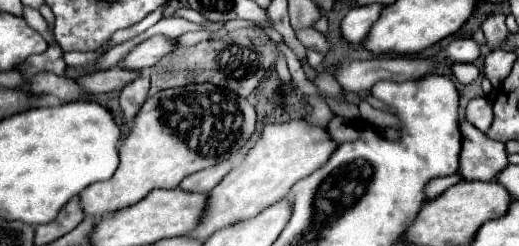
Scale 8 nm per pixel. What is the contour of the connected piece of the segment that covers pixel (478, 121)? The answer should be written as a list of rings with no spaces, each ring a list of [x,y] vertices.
[[[486,96],[470,100],[470,104],[466,108],[466,118],[480,132],[486,132],[490,128],[490,122],[492,122],[492,100]]]

